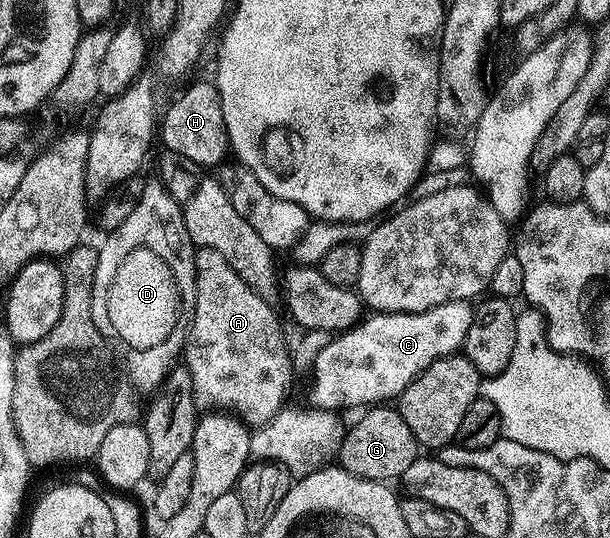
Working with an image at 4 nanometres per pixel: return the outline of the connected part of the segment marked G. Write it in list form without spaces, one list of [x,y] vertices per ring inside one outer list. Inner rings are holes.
[[[376,404],[361,414],[364,415],[356,423],[352,422],[347,427],[338,455],[339,469],[344,474],[352,474],[371,482],[391,483],[392,478],[403,479],[406,468],[410,468],[418,456],[414,432],[410,432],[406,420],[402,420],[399,409],[391,405]]]

